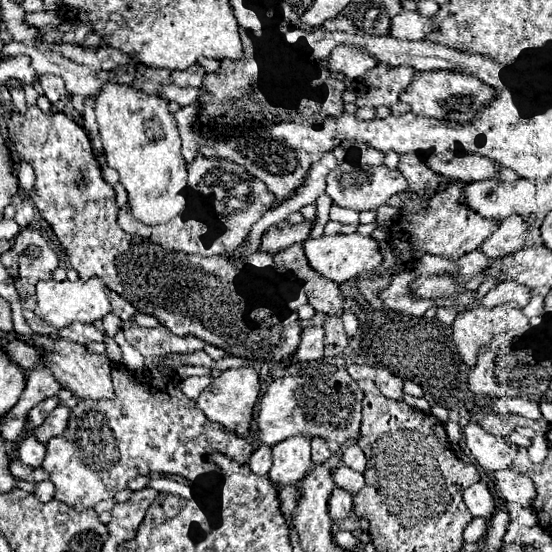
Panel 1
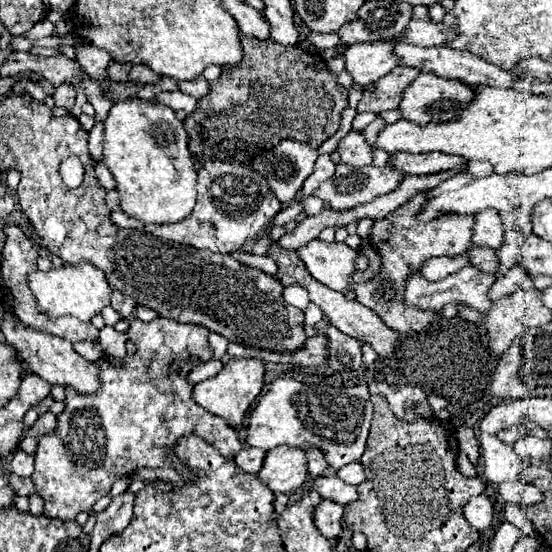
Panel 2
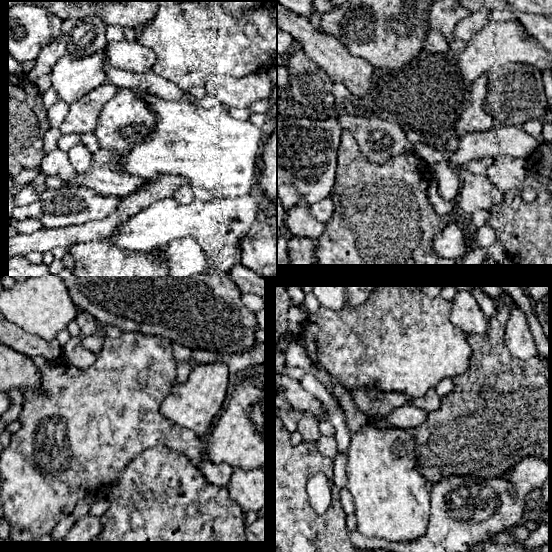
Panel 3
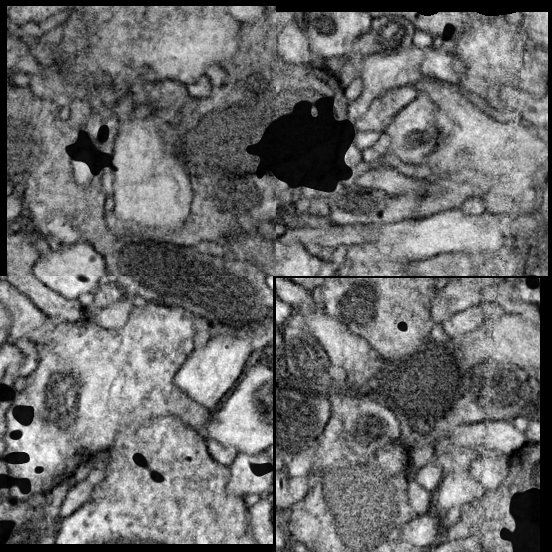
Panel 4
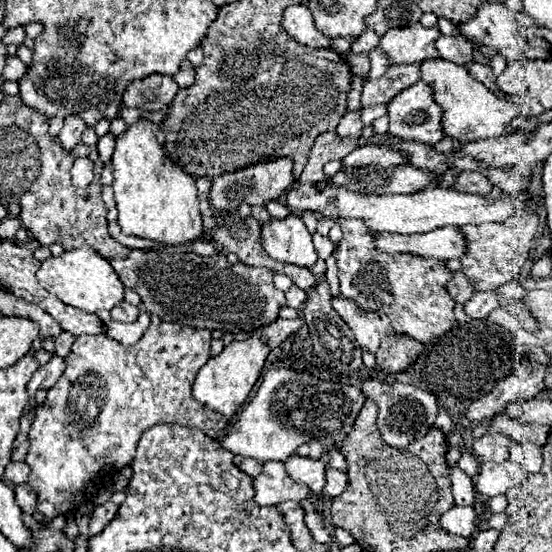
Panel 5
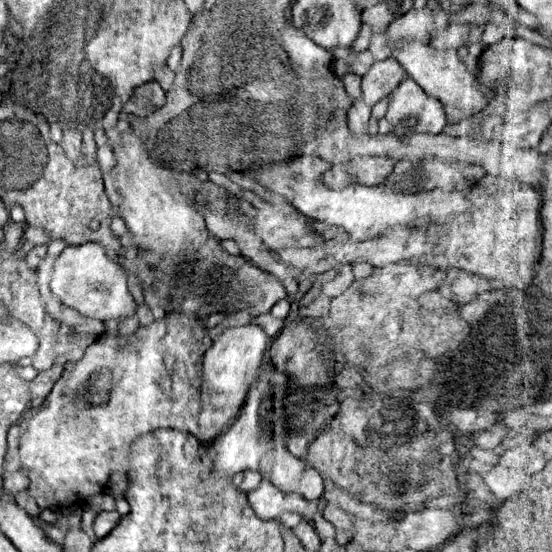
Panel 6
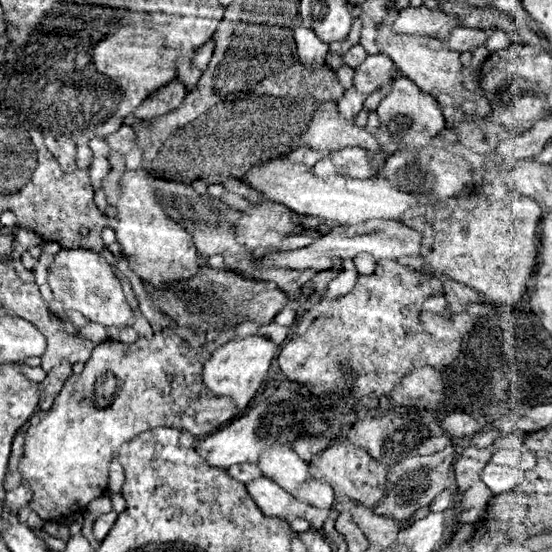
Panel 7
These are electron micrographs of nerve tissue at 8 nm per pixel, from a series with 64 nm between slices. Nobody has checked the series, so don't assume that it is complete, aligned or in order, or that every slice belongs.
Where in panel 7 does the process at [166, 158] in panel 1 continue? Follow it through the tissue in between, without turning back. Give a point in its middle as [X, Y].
[156, 250]

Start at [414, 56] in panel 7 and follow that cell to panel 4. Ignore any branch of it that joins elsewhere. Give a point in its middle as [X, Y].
[469, 139]

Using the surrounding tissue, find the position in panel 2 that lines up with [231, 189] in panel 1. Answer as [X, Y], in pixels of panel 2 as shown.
[240, 194]

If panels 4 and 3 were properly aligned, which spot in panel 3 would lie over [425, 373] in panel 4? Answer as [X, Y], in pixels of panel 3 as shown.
[431, 86]

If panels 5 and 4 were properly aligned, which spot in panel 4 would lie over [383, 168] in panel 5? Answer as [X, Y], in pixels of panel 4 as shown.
[386, 193]

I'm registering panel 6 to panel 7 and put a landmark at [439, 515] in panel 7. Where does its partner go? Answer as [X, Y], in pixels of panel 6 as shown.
[437, 514]

